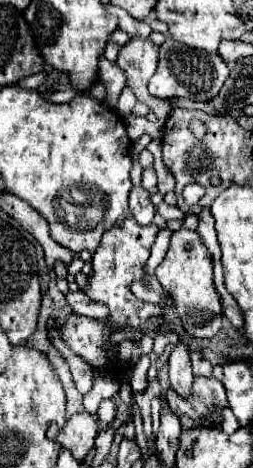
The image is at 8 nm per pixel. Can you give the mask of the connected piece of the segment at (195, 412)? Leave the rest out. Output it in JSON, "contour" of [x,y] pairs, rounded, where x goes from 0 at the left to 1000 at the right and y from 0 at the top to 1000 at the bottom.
{"contour":[[[842,803],[771,808],[763,846],[739,855],[715,855],[715,880],[700,880],[700,889],[715,893],[723,915],[818,910],[826,902],[866,906],[874,902],[866,876],[881,868],[897,868],[881,821]]]}

